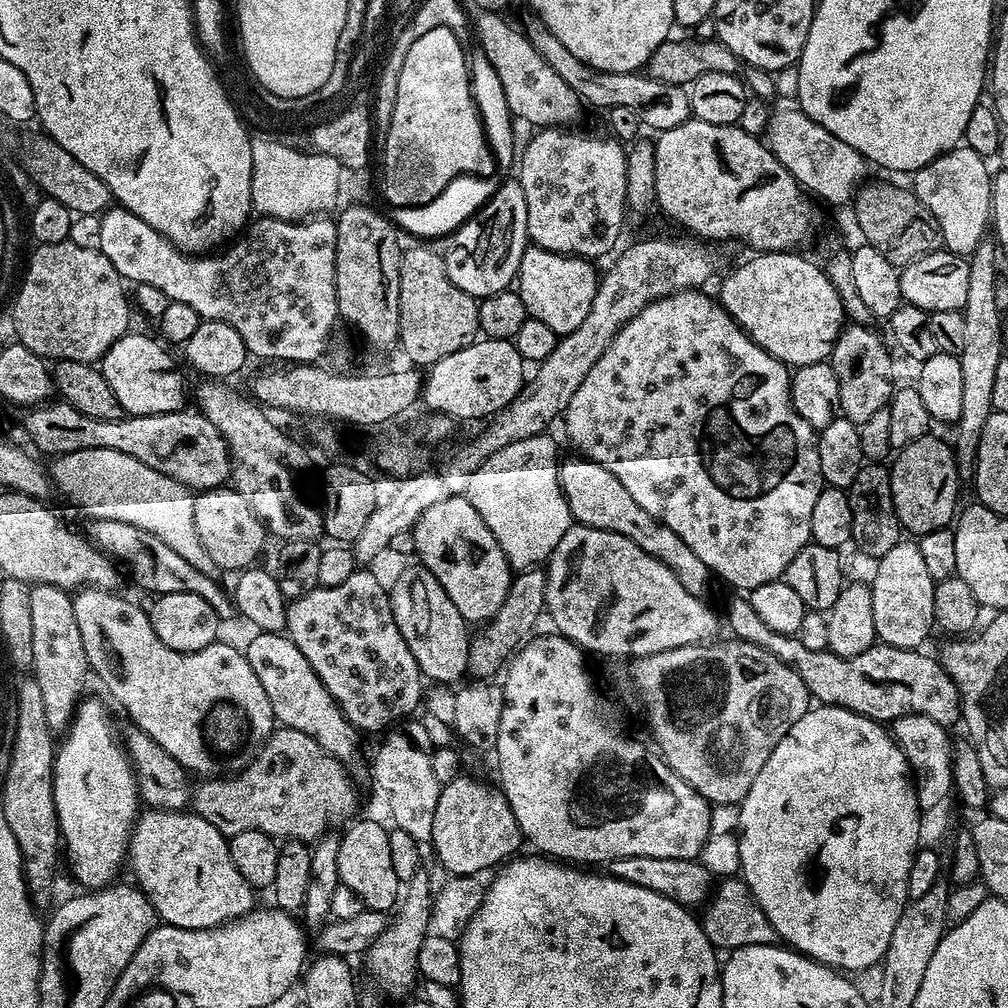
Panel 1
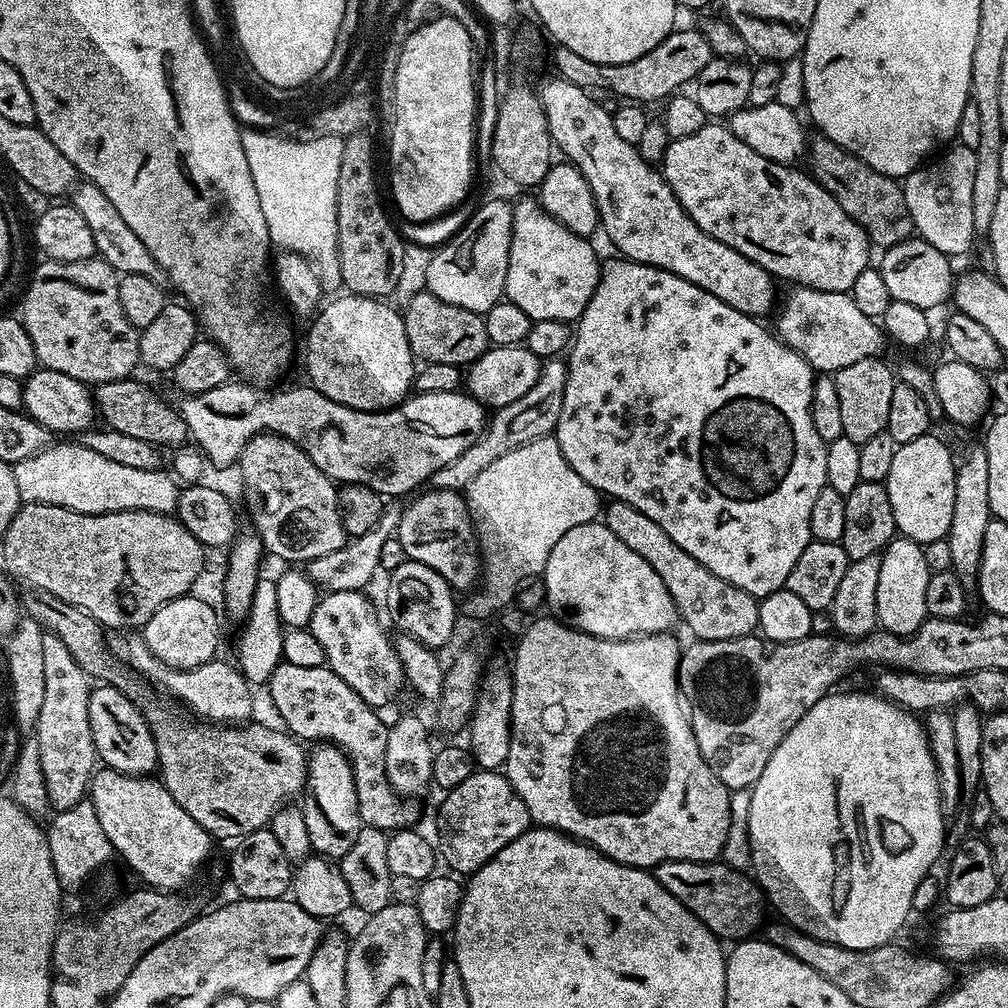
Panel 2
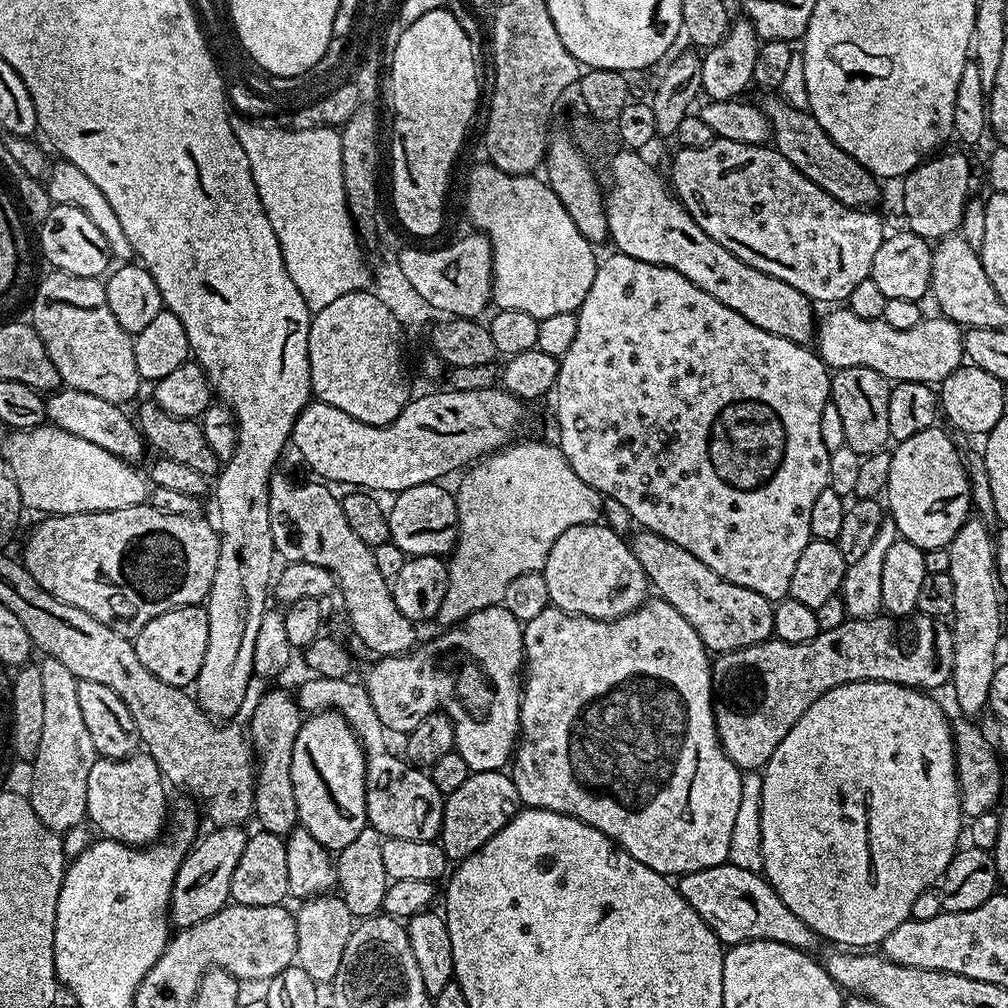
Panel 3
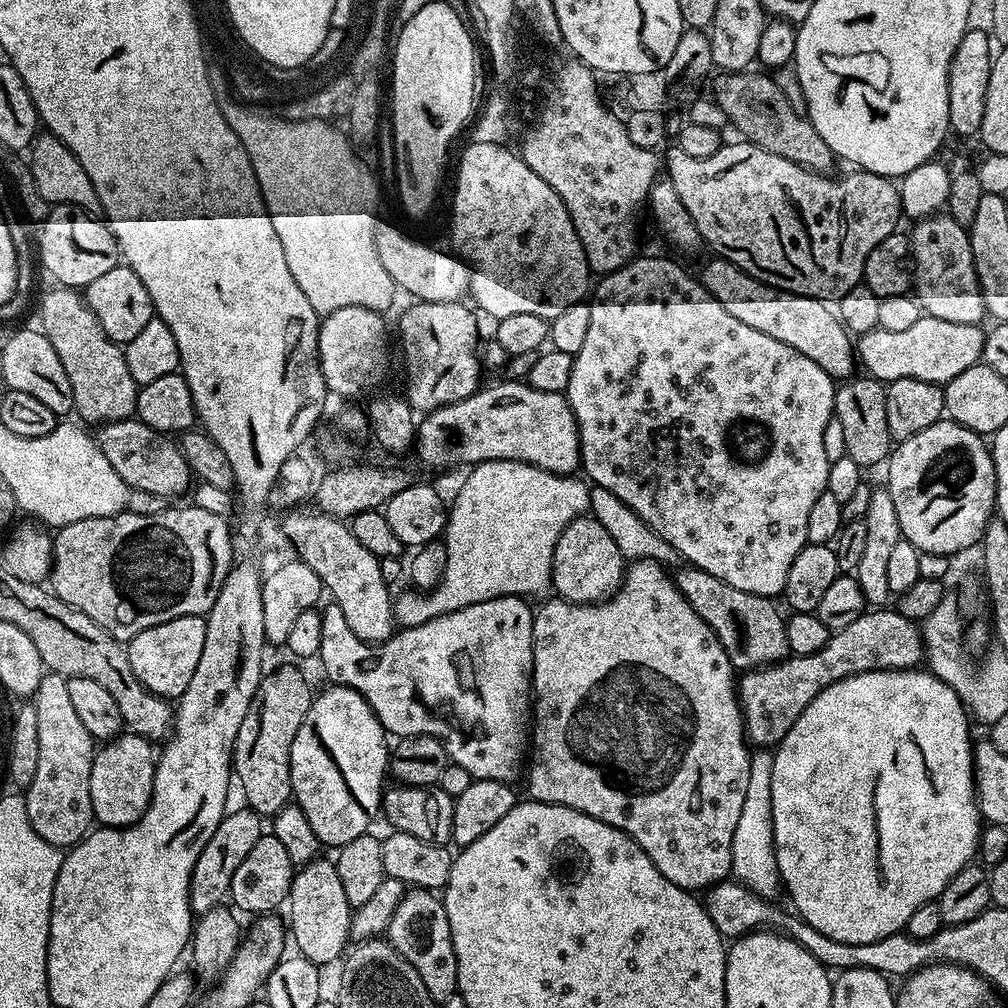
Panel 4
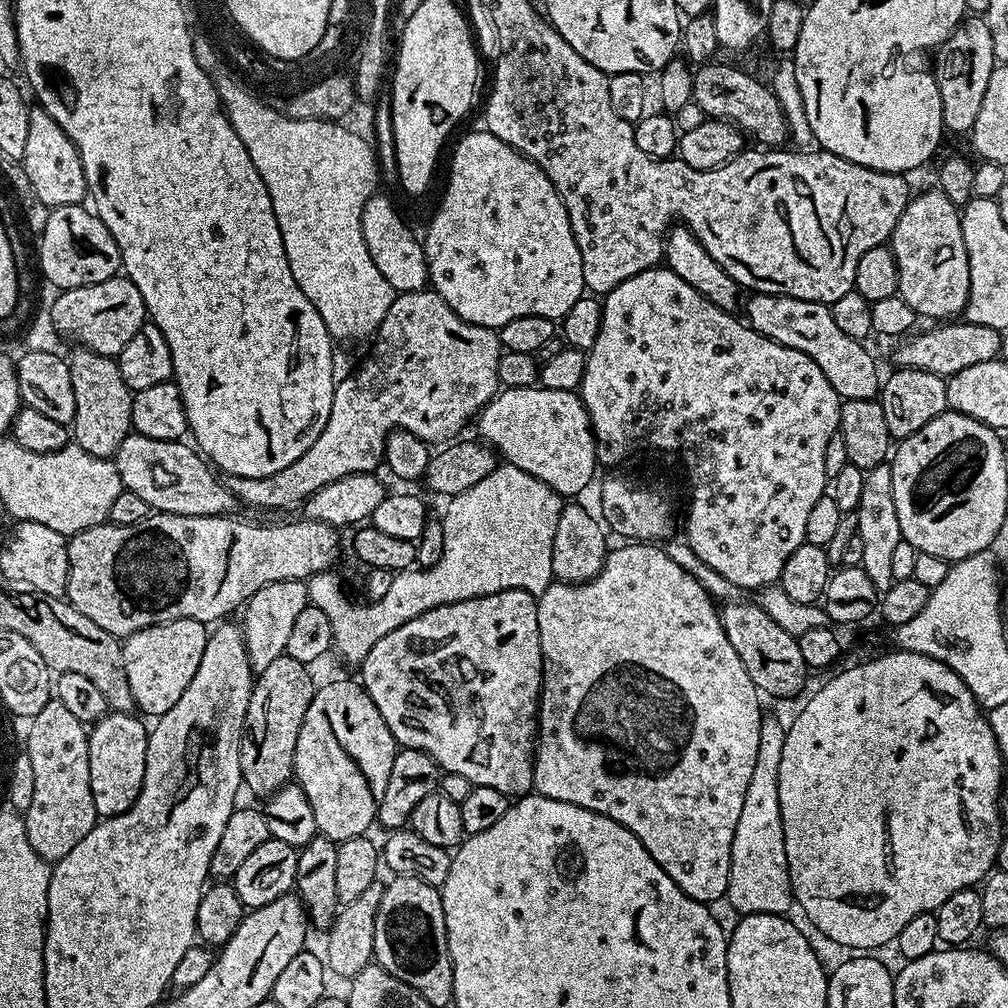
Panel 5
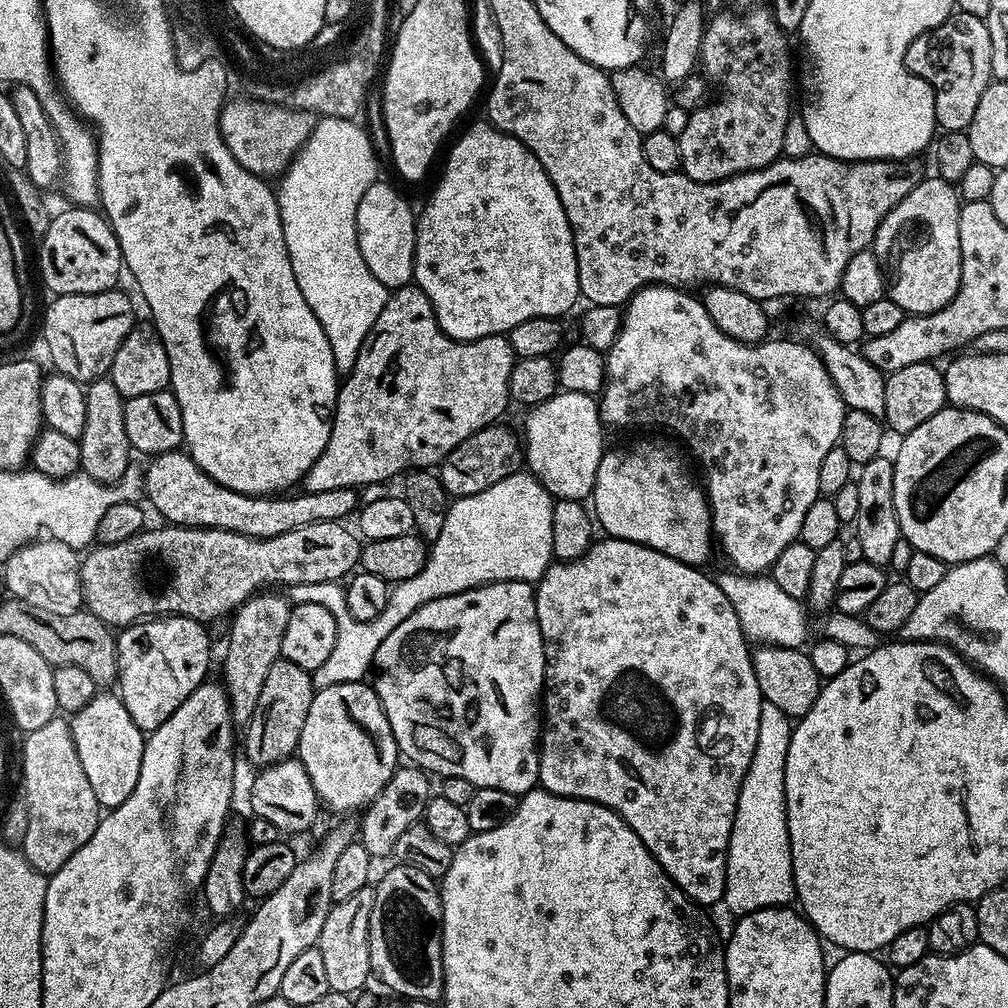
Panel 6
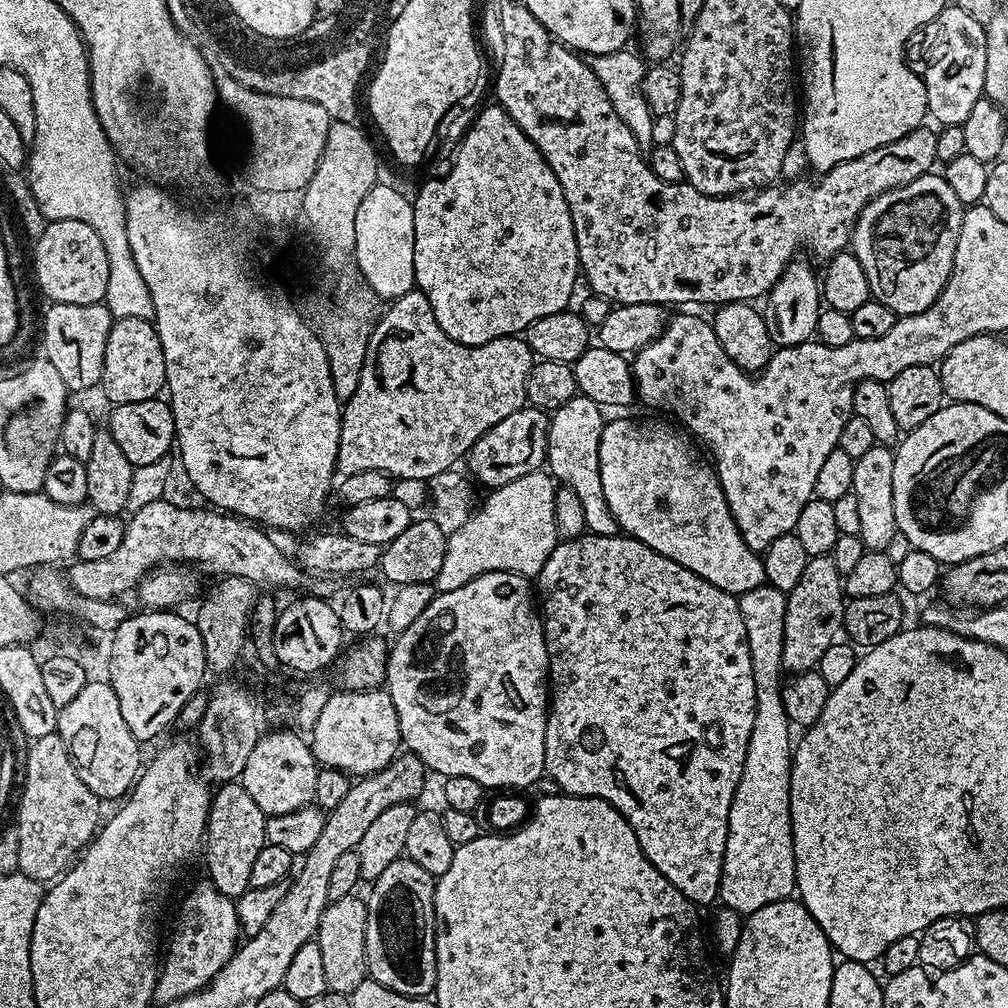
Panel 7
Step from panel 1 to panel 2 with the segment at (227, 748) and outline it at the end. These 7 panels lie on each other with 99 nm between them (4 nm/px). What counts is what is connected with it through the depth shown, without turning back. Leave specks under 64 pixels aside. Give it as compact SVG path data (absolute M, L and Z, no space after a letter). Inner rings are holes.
M112 634L107 637L106 643L117 661L123 662L131 671L139 674L149 685L155 686L173 701L179 702L193 717L225 726L239 725L251 717L248 715L252 712L253 689L235 663L227 664L223 658L217 658L197 668L178 670L158 662L158 658L150 654L143 635Z

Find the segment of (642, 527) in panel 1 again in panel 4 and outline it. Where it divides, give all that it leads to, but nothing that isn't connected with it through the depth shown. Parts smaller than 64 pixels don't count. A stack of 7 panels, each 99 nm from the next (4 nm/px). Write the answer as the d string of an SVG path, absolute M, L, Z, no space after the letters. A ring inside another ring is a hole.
M684 566L680 573L675 573L674 579L678 591L690 602L702 622L714 630L718 642L722 642L733 669L762 668L765 664L776 664L789 655L785 617L780 617L779 610L772 605L775 603L769 597L734 590L734 586L714 578L714 574L706 574L701 568L691 566Z

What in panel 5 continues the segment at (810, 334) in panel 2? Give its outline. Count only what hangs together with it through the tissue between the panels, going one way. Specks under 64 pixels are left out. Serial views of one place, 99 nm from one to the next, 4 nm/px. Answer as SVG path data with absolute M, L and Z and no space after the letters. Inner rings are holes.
M967 322L941 324L944 324L941 328L932 328L929 332L917 331L909 335L901 343L905 344L896 352L897 361L895 363L902 368L926 370L930 374L938 374L947 378L958 374L958 370L966 370L966 366L975 366L977 362L990 362L1000 356L1001 329Z

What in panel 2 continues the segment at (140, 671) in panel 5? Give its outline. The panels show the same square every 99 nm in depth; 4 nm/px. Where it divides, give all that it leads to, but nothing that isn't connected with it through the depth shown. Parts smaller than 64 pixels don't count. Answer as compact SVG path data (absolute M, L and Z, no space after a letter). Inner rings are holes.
M196 594L179 596L166 602L144 624L142 635L150 654L171 668L190 670L217 659L220 648L220 620L216 612Z

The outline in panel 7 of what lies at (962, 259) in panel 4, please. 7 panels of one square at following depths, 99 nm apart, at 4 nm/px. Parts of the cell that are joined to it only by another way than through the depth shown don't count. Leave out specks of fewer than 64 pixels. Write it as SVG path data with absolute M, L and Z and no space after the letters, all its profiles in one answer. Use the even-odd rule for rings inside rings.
M940 174L919 176L914 178L914 182L906 182L874 197L862 210L850 241L851 252L862 264L862 270L866 270L866 282L870 282L872 291L871 299L882 302L882 306L890 306L897 317L918 314L929 308L940 297L940 291L950 278L964 209L965 205L958 202L954 190L950 190Z

